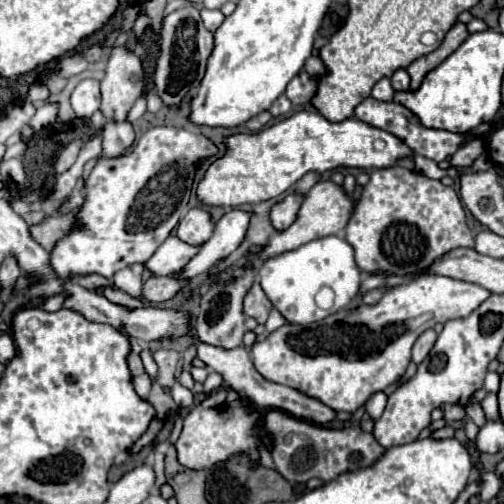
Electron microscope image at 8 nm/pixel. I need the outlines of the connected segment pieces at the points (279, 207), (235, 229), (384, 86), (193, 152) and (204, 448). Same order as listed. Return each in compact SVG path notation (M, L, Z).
M287 196L285 202L279 202L279 204L273 206L273 210L271 210L271 222L273 222L275 230L287 228L295 220L301 202L303 202L303 196Z
M241 210L227 212L217 224L213 236L201 246L201 250L175 274L177 280L193 280L199 274L209 272L219 260L227 258L243 240L249 224L249 214Z
M389 78L379 80L379 84L375 84L375 88L373 88L373 92L371 92L371 96L373 96L375 100L381 100L381 102L391 102L391 100L393 100L393 94L395 94L395 90L391 88Z
M157 126L136 133L139 133L139 138L135 139L123 156L103 158L91 170L85 182L85 204L79 212L83 228L67 234L51 252L51 266L55 268L59 278L69 280L69 274L79 276L91 272L113 278L115 272L131 264L145 264L153 256L153 252L169 238L171 230L179 224L183 212L187 210L199 164L217 156L219 152L219 148L207 136L187 128Z
M219 388L209 398L205 398L199 406L195 406L187 418L183 432L177 440L177 460L191 470L205 470L211 468L235 452L247 452L253 460L257 460L257 446L253 438L257 414L247 412L247 406L241 402L239 394L231 388Z

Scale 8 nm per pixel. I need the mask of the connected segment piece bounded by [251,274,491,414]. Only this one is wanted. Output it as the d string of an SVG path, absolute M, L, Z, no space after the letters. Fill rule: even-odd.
M423 274L387 290L375 306L361 304L355 310L339 310L307 326L281 326L253 346L253 364L265 380L299 390L335 412L353 414L373 392L385 390L405 374L411 362L411 348L423 330L433 328L437 322L469 316L489 296L491 292L483 286L447 276ZM421 316L431 318L419 328L409 330L409 320Z

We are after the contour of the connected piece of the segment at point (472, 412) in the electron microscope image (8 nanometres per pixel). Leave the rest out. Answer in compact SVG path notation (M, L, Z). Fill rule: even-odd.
M470 403L468 406L465 407L465 410L469 418L471 418L478 427L481 427L485 424L486 417L479 403Z

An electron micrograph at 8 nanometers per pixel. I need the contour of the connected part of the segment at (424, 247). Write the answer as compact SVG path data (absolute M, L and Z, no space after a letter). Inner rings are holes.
M401 166L373 170L369 176L371 178L367 186L363 186L355 210L345 228L345 240L353 246L355 262L363 272L389 270L393 274L419 274L417 270L427 268L433 260L453 248L473 248L473 234L467 228L465 210L457 192L451 186L443 186L439 180L431 180L415 170L407 170Z

